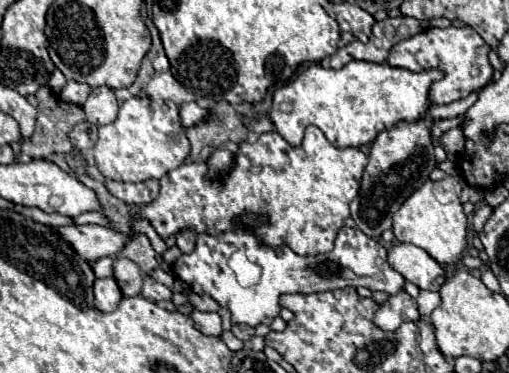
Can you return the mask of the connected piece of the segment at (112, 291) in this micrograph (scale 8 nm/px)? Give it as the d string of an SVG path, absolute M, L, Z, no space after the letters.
M113 277L109 279L95 279L93 283L93 295L95 295L95 307L103 313L115 311L119 301L123 299L121 289Z

